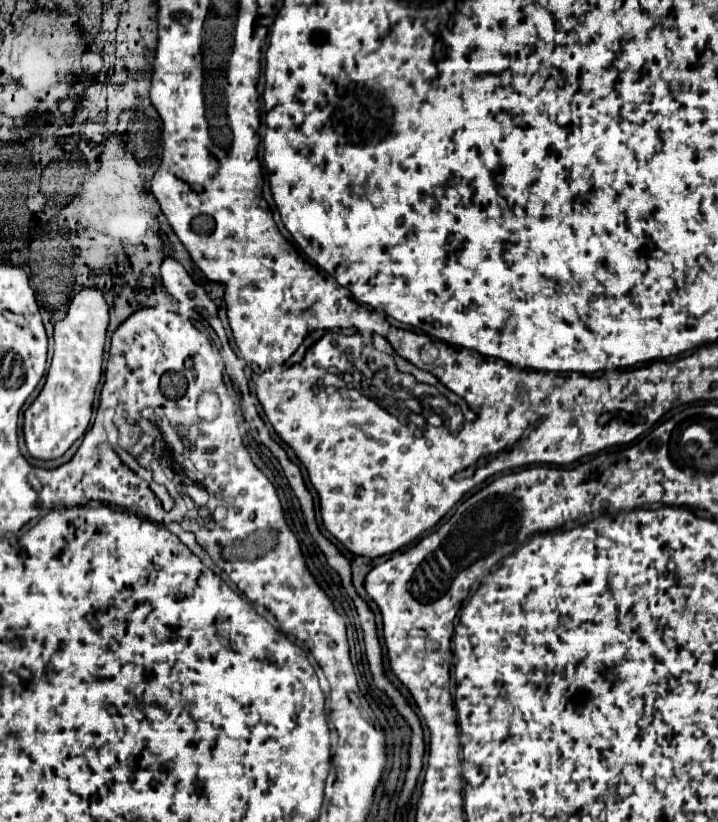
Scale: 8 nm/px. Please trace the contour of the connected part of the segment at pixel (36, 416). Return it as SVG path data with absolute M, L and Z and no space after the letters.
M99 289L79 291L63 321L55 325L55 353L47 373L47 381L39 397L25 411L23 435L29 453L35 459L57 459L61 457L79 437L83 437L95 401L95 389L101 379L105 333L109 323L109 307Z

